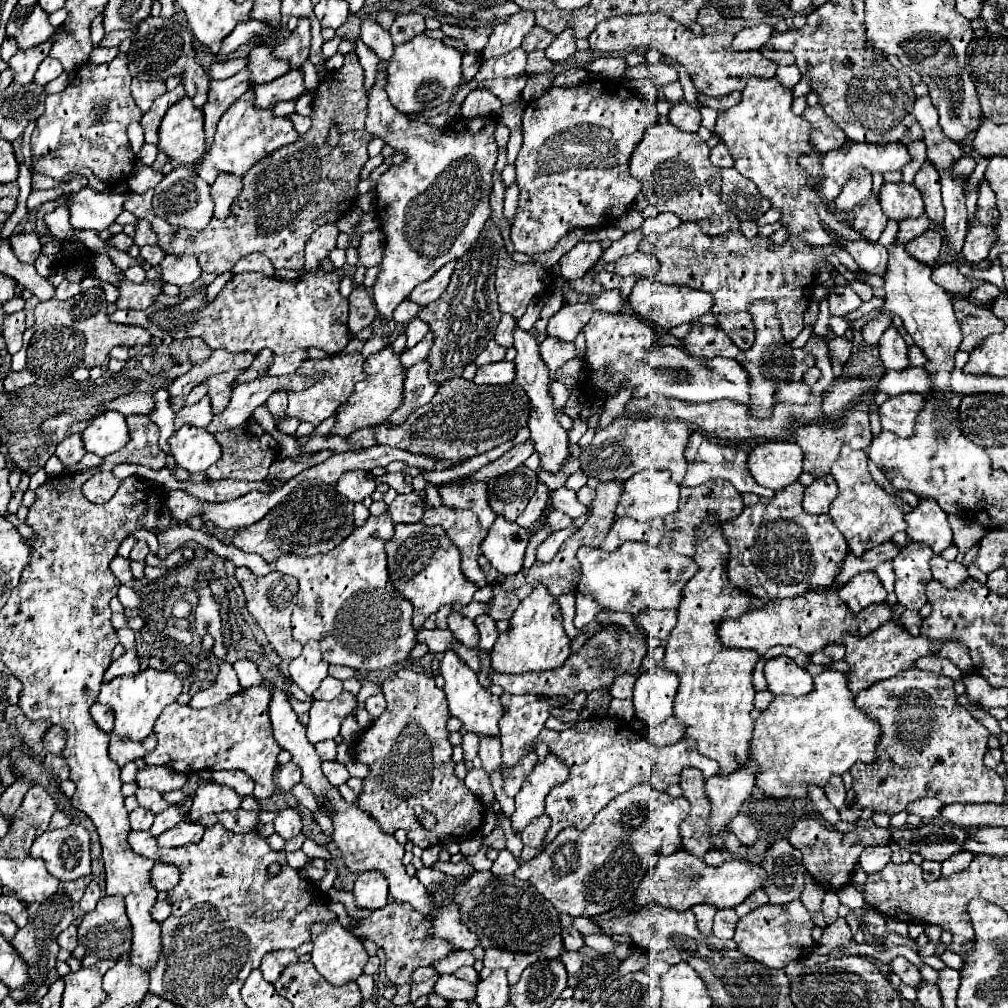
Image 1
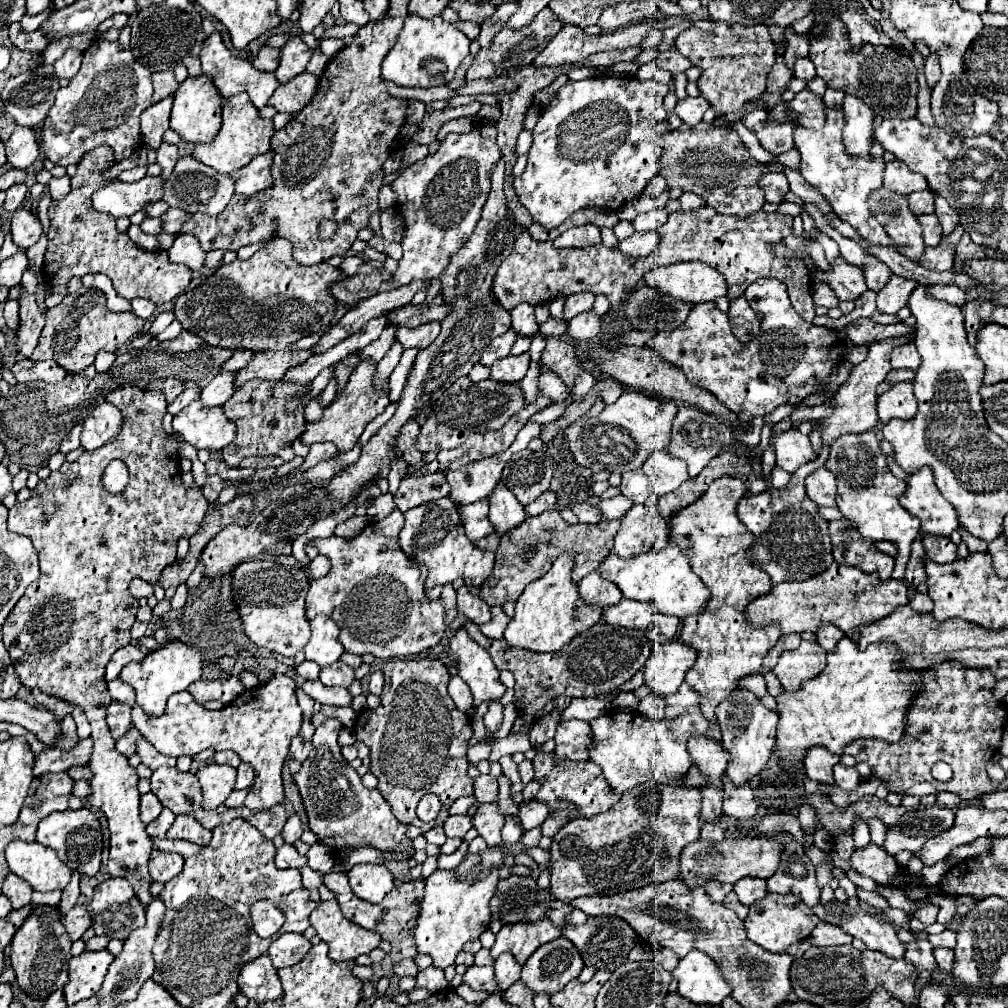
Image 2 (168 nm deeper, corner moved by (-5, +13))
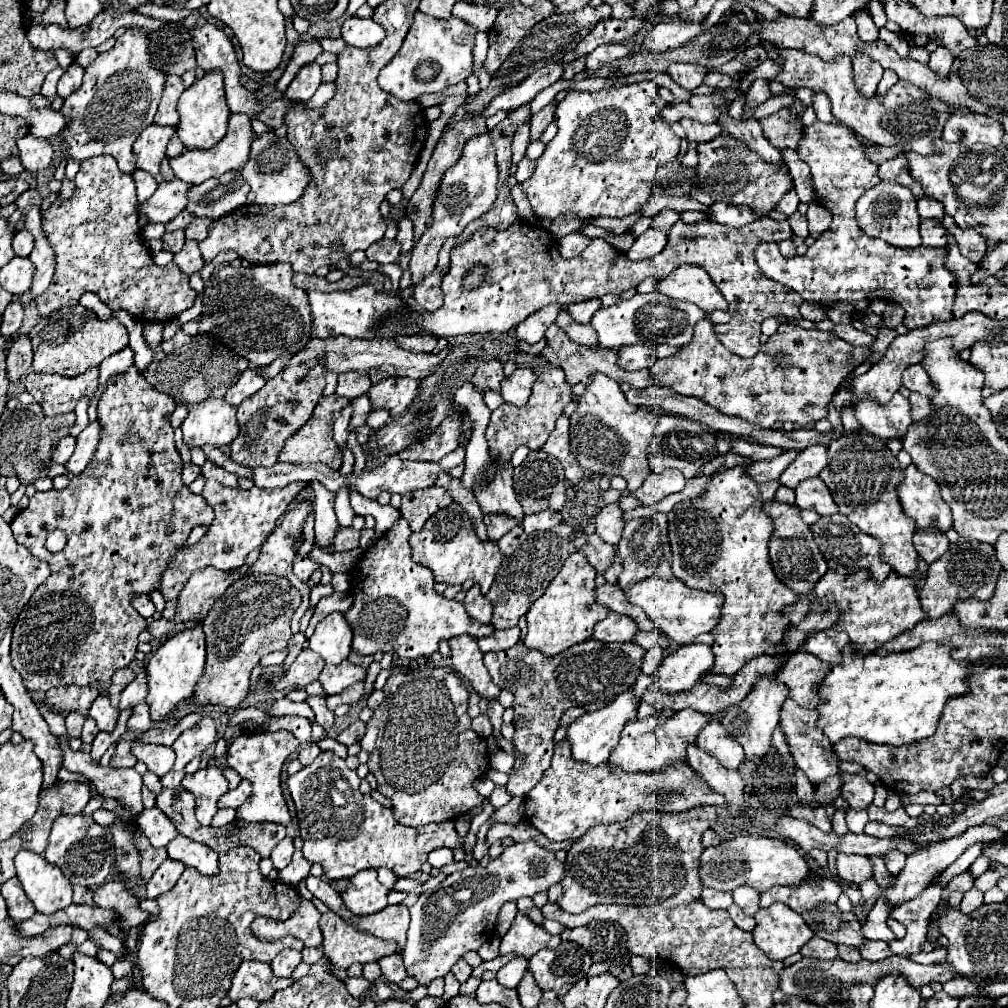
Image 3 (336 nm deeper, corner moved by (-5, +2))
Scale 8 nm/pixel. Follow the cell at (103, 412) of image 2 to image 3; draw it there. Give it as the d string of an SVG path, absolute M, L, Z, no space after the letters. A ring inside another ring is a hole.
M92 421L80 435L76 441L76 449L72 459L68 459L66 467L70 469L70 473L78 475L86 469L86 465L92 461L92 455L96 453L96 447L100 443L100 423Z

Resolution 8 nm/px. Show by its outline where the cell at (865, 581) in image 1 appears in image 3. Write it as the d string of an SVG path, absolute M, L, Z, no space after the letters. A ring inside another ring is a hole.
M836 513L830 517L820 517L818 523L812 525L812 533L816 535L816 543L832 571L850 575L850 573L866 569L870 573L870 579L874 579L876 583L882 583L888 577L888 573L892 571L888 567L888 563L884 563L880 559L880 541L872 539L870 535L864 535L856 525L848 523L846 515Z

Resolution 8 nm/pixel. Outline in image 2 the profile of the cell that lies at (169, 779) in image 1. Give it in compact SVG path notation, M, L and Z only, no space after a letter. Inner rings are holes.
M140 738L140 740L136 742L136 748L138 748L138 754L140 754L142 762L144 762L148 768L152 768L152 770L156 770L156 768L160 768L160 766L176 766L176 758L170 758L170 756L160 754L160 752L158 752L148 740L144 740L144 738Z

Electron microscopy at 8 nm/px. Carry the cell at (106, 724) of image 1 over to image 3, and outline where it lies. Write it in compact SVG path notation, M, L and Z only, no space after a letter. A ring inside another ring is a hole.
M144 669L136 673L136 679L120 693L120 703L118 703L118 709L128 709L128 707L134 707L138 703L142 703L146 699L146 683L144 683Z

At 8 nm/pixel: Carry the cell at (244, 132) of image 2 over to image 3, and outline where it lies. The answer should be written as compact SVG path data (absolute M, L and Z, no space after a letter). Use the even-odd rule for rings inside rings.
M236 113L236 115L230 115L230 121L228 121L228 133L224 135L224 139L204 151L204 153L194 153L192 149L186 149L182 155L170 159L170 167L174 171L174 175L186 183L202 183L210 177L220 177L228 171L236 171L236 169L242 169L248 159L250 159L250 147L254 143L254 139L258 139L258 135L252 131L250 127L250 117L244 115L244 113Z

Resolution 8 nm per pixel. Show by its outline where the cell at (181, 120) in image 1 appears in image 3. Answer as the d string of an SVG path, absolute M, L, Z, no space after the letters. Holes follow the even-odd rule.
M210 71L202 79L196 79L178 99L178 113L180 123L176 127L176 135L188 149L210 149L214 147L224 135L228 127L228 105L224 99L224 83L220 71Z

